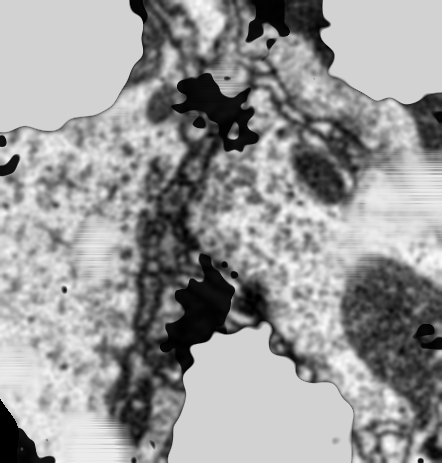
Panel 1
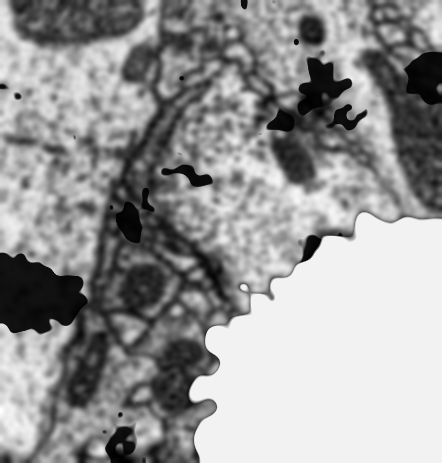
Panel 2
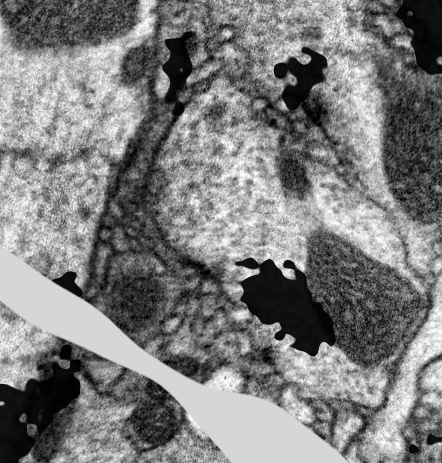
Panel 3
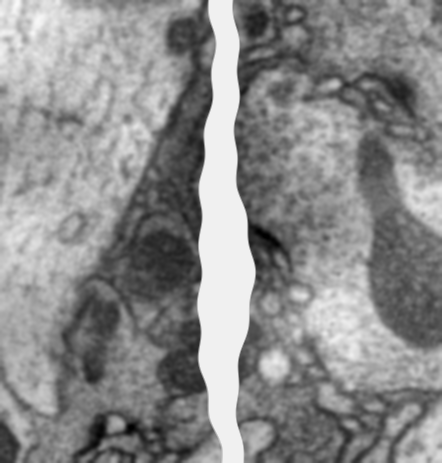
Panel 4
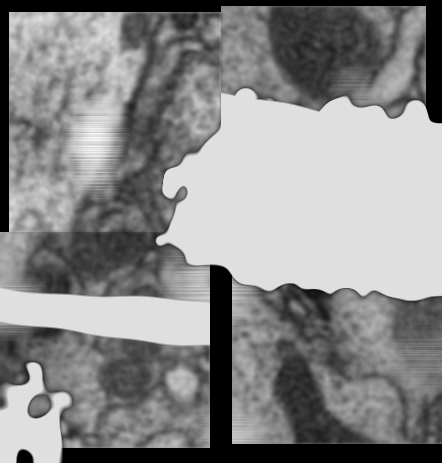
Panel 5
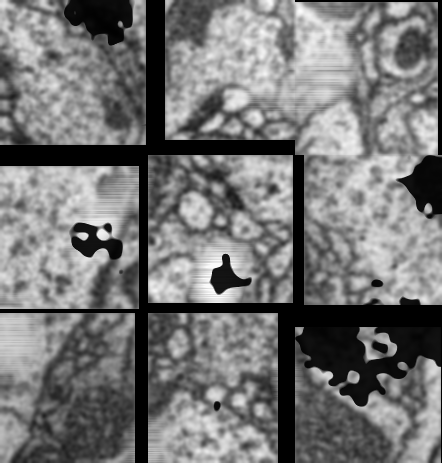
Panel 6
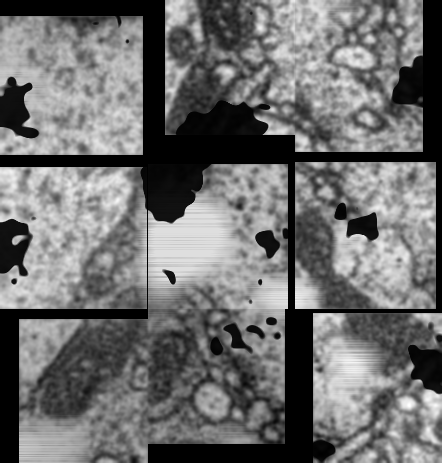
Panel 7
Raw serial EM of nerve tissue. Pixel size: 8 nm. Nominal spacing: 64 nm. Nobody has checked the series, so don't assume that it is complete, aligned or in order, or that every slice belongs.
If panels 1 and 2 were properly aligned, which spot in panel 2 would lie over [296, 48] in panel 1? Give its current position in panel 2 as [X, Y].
[273, 19]

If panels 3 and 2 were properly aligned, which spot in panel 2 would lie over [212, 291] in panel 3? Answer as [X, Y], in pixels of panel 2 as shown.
[213, 287]

